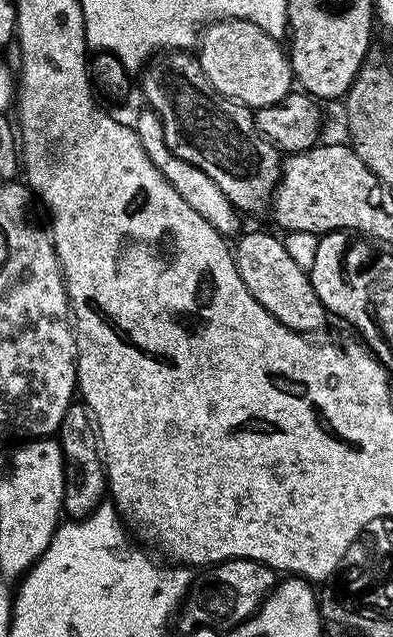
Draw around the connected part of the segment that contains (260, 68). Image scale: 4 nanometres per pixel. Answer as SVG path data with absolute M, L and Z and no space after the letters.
M242 18L208 23L199 35L195 57L210 84L242 107L270 106L294 89L291 59L278 39Z

